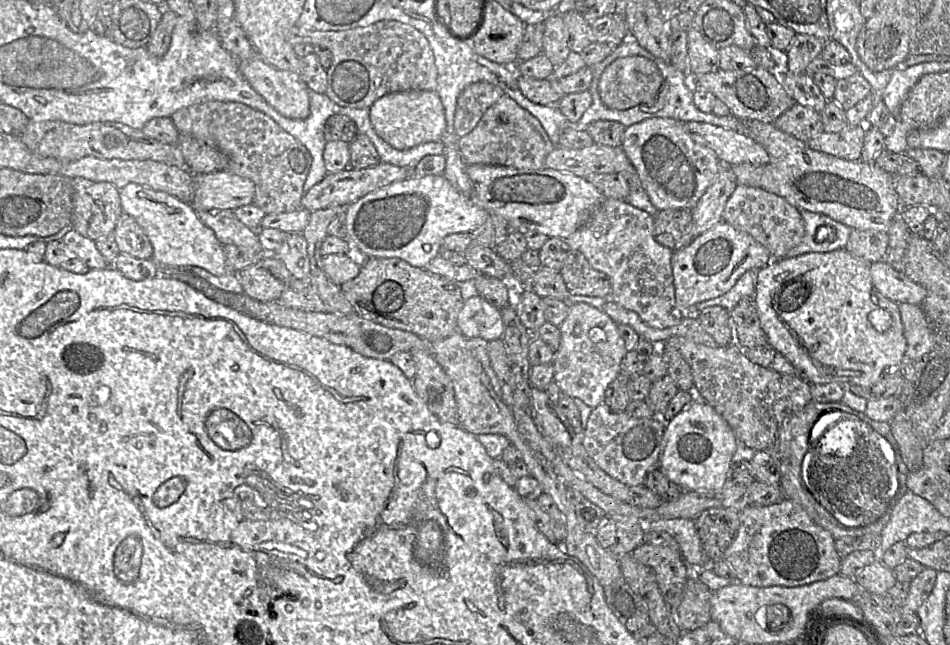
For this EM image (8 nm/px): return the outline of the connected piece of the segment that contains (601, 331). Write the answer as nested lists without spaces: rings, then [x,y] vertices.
[[[587,303],[570,305],[566,319],[559,326],[561,342],[554,354],[552,366],[554,381],[561,391],[571,398],[583,401],[587,406],[595,408],[603,403],[605,390],[620,374],[620,364],[627,350],[615,323],[602,309]]]

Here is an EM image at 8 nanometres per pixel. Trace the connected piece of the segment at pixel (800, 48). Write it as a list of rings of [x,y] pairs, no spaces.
[[[796,34],[785,51],[785,71],[800,74],[807,71],[809,63],[820,56],[828,40],[808,34]]]

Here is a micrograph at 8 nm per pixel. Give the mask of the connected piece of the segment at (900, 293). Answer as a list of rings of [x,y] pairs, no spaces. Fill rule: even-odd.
[[[886,262],[872,263],[870,273],[874,287],[883,296],[898,304],[921,305],[926,297],[925,287],[910,280]]]

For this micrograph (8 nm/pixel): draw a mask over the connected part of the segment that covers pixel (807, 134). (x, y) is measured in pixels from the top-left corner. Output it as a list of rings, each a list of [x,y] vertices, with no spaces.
[[[796,103],[782,113],[773,124],[782,132],[805,142],[823,132],[820,113]]]

